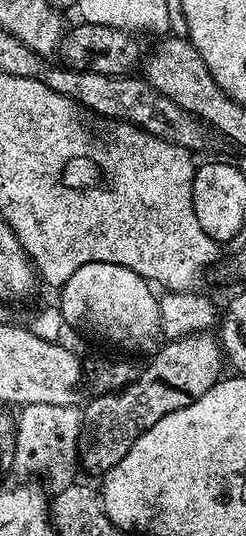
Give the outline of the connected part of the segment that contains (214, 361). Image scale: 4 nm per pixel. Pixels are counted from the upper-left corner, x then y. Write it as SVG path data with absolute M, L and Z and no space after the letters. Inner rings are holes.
M190 333L159 345L153 351L151 358L154 359L146 367L143 365L138 377L123 390L99 394L85 403L78 444L78 460L83 471L105 476L128 456L128 448L132 448L156 420L164 420L168 412L188 408L188 404L200 400L208 388L216 385L224 374L224 355L219 339L211 334Z

